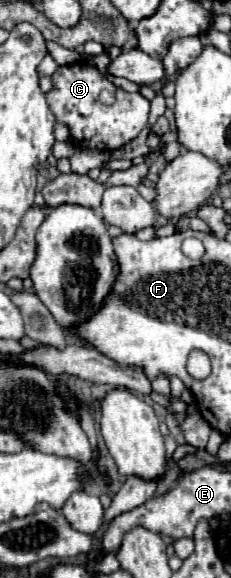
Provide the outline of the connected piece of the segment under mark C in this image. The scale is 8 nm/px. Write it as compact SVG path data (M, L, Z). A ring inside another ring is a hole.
M76 62L58 66L52 74L52 90L46 92L48 106L56 122L64 122L72 134L72 142L78 148L94 148L94 150L116 150L134 140L140 130L148 124L150 102L142 94L130 94L118 86L114 86L100 70L88 62ZM110 90L116 96L112 106L100 102L100 92Z

